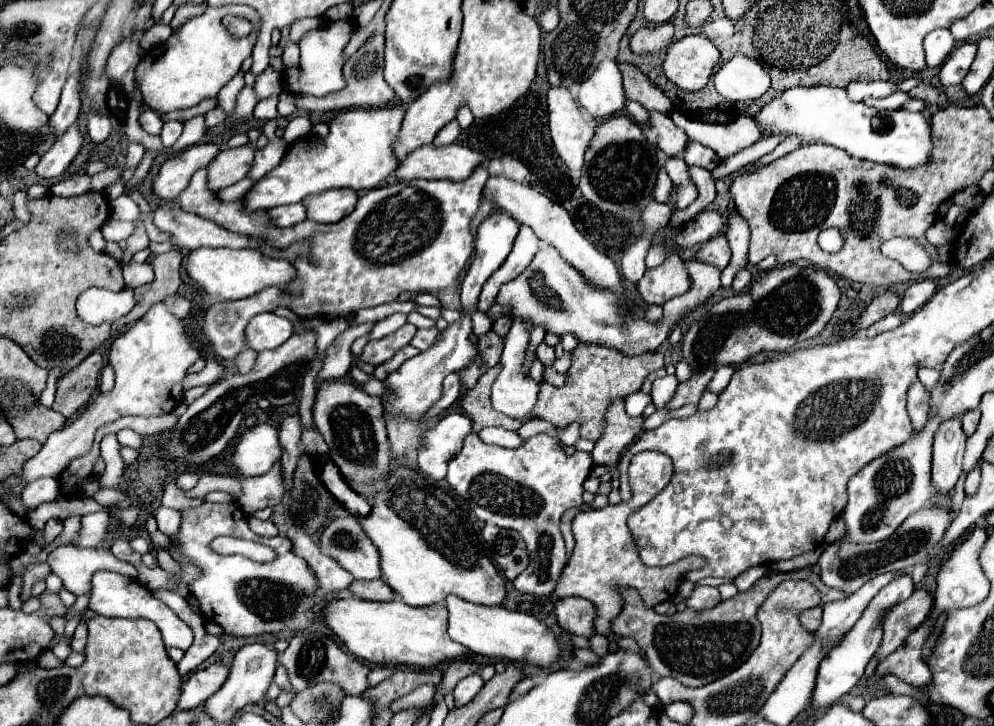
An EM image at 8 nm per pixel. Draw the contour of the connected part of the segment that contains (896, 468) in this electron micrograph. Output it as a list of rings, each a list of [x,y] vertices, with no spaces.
[[[929,417],[925,429],[911,437],[905,445],[889,451],[881,459],[867,463],[849,479],[849,503],[843,511],[845,539],[849,543],[877,543],[887,539],[911,513],[919,511],[935,495],[931,485],[931,441],[941,419]]]

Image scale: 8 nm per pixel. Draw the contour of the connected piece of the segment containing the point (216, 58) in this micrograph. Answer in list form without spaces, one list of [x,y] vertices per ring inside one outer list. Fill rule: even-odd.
[[[247,5],[207,7],[201,17],[189,19],[179,31],[175,31],[161,45],[161,59],[143,59],[135,71],[135,79],[141,85],[143,101],[157,113],[171,113],[177,109],[197,107],[203,99],[213,99],[241,69],[241,63],[253,53],[255,31],[247,37],[233,37],[223,25],[225,15],[237,15],[253,25],[259,23],[257,11]]]

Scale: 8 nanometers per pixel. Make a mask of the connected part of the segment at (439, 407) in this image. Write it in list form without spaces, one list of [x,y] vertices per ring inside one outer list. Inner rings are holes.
[[[449,373],[443,381],[443,397],[441,401],[429,411],[429,417],[437,417],[441,415],[447,407],[451,407],[451,403],[461,395],[461,383],[459,383],[459,373]]]

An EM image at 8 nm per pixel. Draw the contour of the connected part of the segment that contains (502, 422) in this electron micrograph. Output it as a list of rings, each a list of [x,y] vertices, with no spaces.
[[[499,365],[491,367],[487,373],[483,373],[481,379],[477,381],[477,385],[473,389],[469,389],[461,397],[463,409],[473,419],[473,431],[481,431],[481,429],[493,427],[493,425],[517,431],[523,425],[519,419],[511,419],[511,417],[507,417],[507,415],[503,415],[503,413],[499,413],[499,411],[493,409],[489,381],[495,381],[497,375],[499,375]]]

